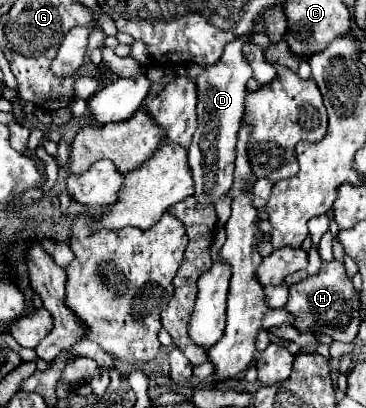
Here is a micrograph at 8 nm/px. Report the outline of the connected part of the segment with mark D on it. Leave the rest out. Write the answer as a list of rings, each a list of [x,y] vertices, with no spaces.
[[[259,18],[255,22],[255,28],[251,34],[239,36],[233,42],[225,46],[225,52],[221,60],[207,68],[201,76],[197,76],[197,88],[199,88],[199,102],[197,102],[197,114],[199,114],[199,128],[193,136],[193,142],[189,146],[189,164],[195,180],[195,198],[199,204],[215,204],[221,198],[227,196],[231,182],[233,182],[233,162],[235,162],[235,138],[237,130],[241,126],[241,118],[245,112],[245,96],[247,96],[247,80],[253,76],[251,64],[247,62],[243,48],[253,40],[253,34],[265,34],[265,20]]]

